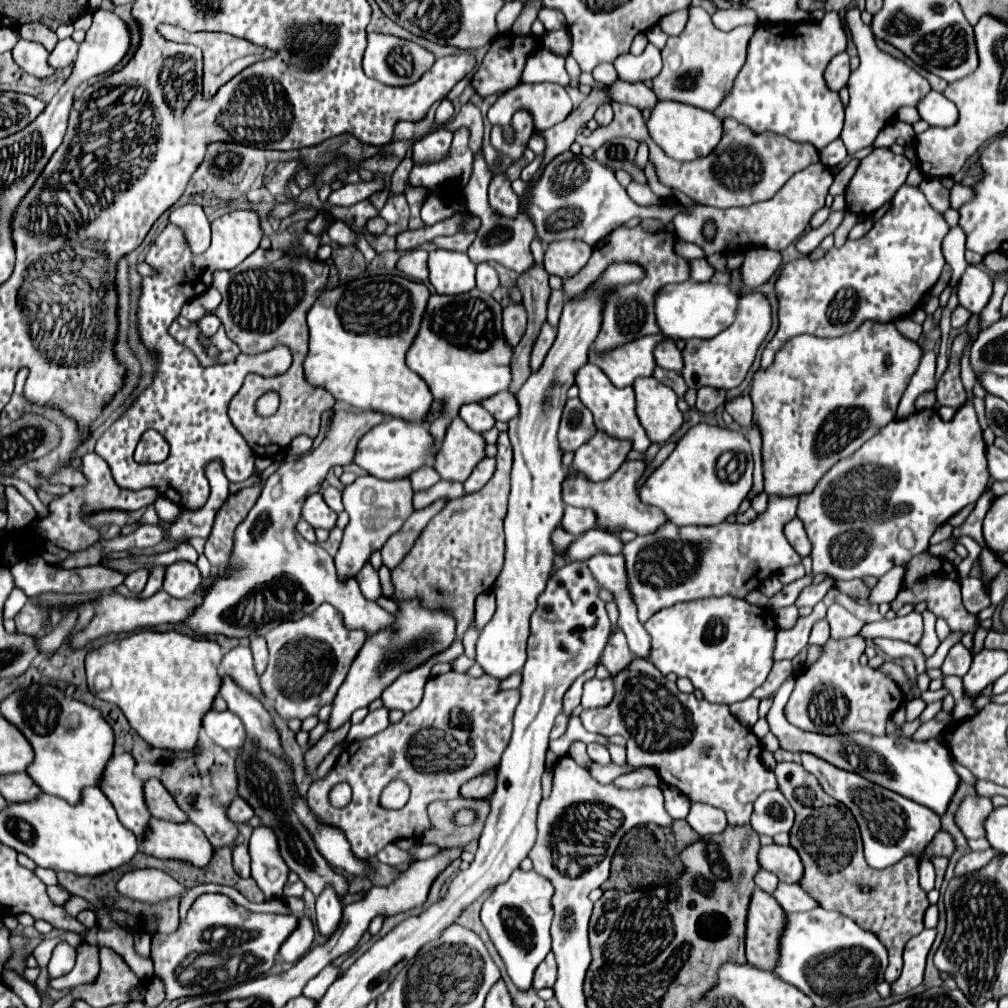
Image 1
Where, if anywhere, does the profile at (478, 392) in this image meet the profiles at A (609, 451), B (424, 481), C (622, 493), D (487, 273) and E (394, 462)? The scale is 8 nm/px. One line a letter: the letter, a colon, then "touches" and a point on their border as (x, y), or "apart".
A: apart
B: apart
C: apart
D: touches (482, 291)
E: touches (432, 437)

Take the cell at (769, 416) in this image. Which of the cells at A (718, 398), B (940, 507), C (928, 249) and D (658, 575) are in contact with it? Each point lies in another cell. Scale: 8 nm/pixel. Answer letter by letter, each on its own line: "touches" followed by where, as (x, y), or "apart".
A: apart
B: touches (846, 457)
C: touches (825, 338)
D: touches (782, 496)

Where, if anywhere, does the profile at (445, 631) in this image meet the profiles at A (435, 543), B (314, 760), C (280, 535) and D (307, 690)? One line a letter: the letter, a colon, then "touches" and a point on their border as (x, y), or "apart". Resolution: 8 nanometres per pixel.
A: touches (434, 608)
B: touches (339, 728)
C: touches (383, 627)
D: touches (348, 669)

